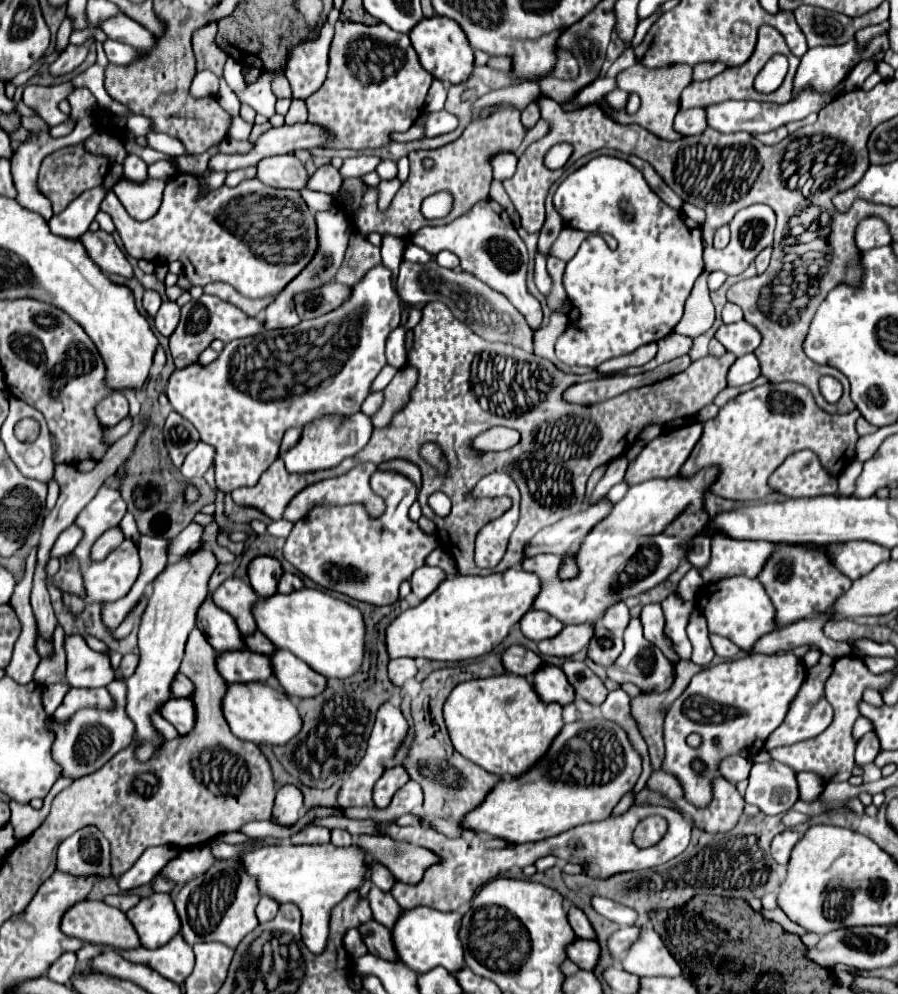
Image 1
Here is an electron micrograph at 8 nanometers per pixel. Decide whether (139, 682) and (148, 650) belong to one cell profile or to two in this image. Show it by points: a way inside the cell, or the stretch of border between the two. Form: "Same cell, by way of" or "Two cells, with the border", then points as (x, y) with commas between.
Same cell, by way of (148, 671)

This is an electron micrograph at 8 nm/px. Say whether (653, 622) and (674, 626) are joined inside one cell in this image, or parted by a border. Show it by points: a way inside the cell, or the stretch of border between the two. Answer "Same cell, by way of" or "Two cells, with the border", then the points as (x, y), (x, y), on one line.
Two cells, with the border (661, 603), (665, 617), (663, 634), (667, 638), (668, 643), (670, 643), (672, 651), (678, 656), (678, 661)

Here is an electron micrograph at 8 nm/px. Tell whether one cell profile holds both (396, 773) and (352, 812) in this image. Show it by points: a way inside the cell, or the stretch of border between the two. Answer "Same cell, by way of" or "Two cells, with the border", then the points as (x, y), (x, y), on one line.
Two cells, with the border (374, 807), (379, 809), (387, 808), (395, 792), (410, 779)

